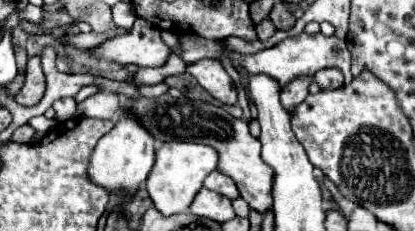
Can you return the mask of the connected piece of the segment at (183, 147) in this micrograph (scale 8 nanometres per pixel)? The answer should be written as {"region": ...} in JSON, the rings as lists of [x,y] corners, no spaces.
{"region":[[[168,141],[156,149],[156,163],[146,179],[146,189],[154,207],[162,215],[174,215],[188,211],[194,195],[202,189],[204,179],[218,167],[218,153],[214,147],[188,143],[188,141]]]}

